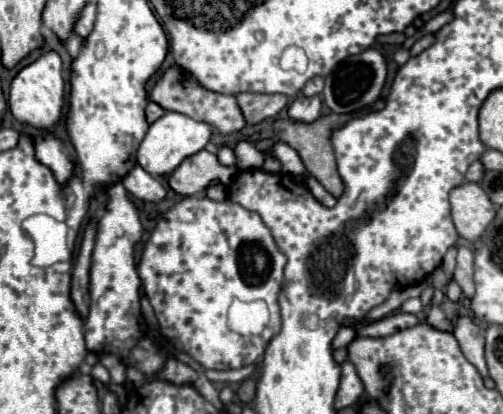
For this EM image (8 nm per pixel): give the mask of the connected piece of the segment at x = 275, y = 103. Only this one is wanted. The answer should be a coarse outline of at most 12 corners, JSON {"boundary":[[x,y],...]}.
{"boundary":[[239,93],[247,125],[275,117],[287,107],[285,95]]}

